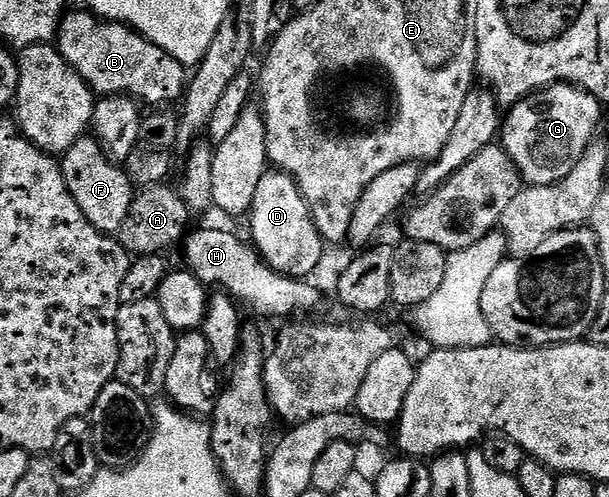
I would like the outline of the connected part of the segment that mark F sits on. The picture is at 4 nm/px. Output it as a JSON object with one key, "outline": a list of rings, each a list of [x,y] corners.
{"outline":[[[83,136],[67,148],[65,154],[60,155],[61,175],[67,184],[67,192],[75,200],[79,212],[87,216],[87,220],[100,234],[110,236],[120,235],[123,228],[123,220],[127,220],[127,212],[131,209],[131,204],[135,197],[135,183],[128,173],[118,163],[113,162],[101,151],[101,145],[97,143],[96,138],[92,136]]]}

